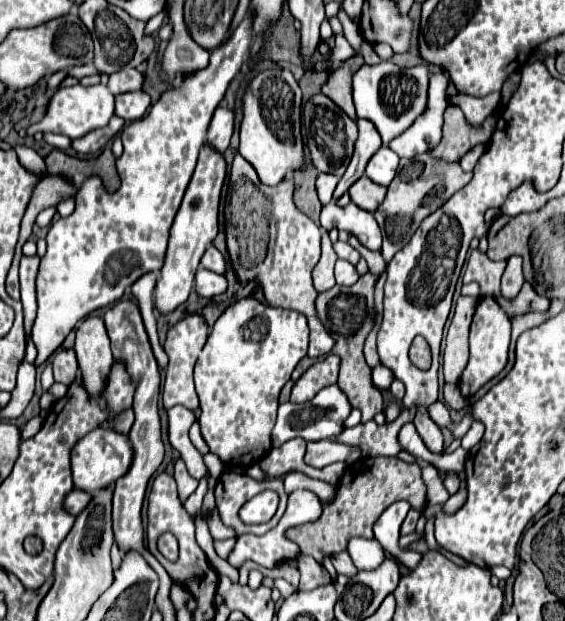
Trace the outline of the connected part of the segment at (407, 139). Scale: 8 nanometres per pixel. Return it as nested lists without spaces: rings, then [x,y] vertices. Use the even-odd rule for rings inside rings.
[[[441,70],[431,76],[429,82],[429,104],[421,116],[407,128],[401,136],[393,138],[387,146],[401,158],[413,158],[415,154],[423,154],[429,148],[435,148],[441,140],[443,112],[447,108],[447,74]]]

